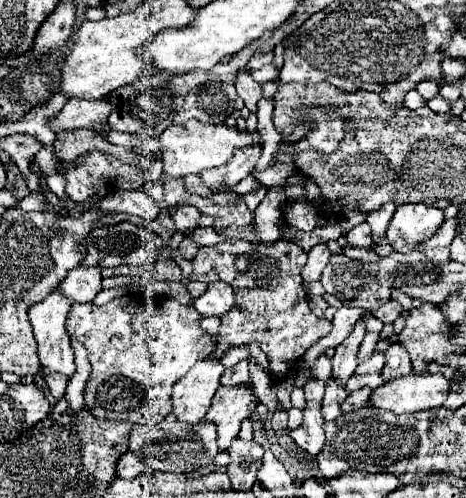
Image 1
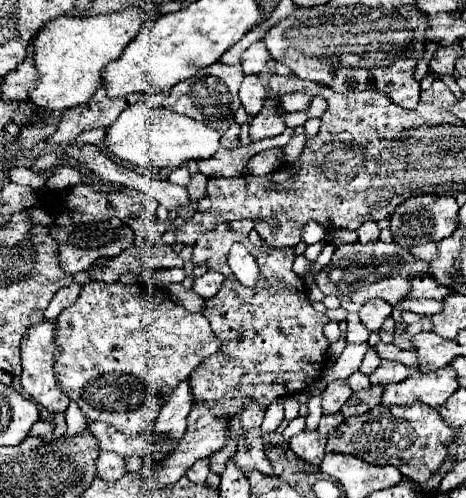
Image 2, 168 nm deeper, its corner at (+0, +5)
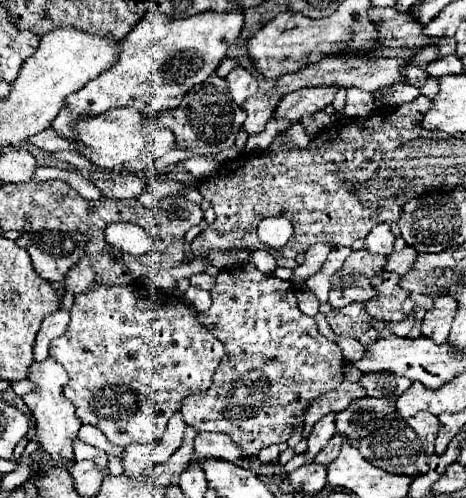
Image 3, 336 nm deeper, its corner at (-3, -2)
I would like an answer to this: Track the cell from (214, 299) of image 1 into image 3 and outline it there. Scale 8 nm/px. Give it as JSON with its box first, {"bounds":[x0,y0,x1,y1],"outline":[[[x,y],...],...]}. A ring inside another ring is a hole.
{"bounds":[189,273,215,291],"outline":[[[199,273],[199,275],[191,275],[189,277],[189,281],[191,281],[191,285],[193,287],[199,287],[199,289],[205,289],[205,291],[209,291],[213,285],[215,285],[215,279],[211,277],[211,275],[207,275],[207,273]]]}

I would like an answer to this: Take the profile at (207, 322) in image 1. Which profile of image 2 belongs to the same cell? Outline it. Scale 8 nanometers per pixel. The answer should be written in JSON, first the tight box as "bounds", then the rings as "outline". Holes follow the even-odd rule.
{"bounds":[168,284,206,312],"outline":[[[170,284],[168,292],[190,312],[202,312],[206,308],[206,302],[200,300],[200,296],[196,296],[194,290],[184,290],[182,284]]]}

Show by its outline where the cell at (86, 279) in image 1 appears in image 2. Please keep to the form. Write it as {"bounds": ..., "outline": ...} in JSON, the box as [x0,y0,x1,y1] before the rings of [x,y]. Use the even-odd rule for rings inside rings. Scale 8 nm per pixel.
{"bounds":[44,282,82,320],"outline":[[[72,282],[72,284],[66,286],[66,288],[60,288],[60,290],[54,294],[52,302],[48,304],[48,308],[46,308],[46,312],[44,312],[44,318],[46,318],[46,320],[58,318],[58,314],[60,314],[66,306],[70,306],[70,304],[74,304],[74,300],[78,300],[80,292],[82,292],[82,286],[76,284],[76,282]]]}

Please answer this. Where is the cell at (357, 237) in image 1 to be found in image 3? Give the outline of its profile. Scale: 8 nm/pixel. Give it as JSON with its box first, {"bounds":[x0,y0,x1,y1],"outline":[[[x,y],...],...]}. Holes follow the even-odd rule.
{"bounds":[365,223,395,255],"outline":[[[379,223],[371,229],[371,233],[367,235],[365,241],[367,241],[367,251],[379,253],[379,255],[389,255],[393,251],[395,235],[391,233],[387,223]]]}

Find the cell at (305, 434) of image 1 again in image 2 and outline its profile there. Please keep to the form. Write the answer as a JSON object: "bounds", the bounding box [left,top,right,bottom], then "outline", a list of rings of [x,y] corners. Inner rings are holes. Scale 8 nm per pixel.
{"bounds":[290,430,326,466],"outline":[[[302,430],[290,440],[290,448],[296,452],[296,456],[310,462],[312,466],[320,466],[326,454],[324,446],[326,446],[326,438],[320,436],[318,430]]]}

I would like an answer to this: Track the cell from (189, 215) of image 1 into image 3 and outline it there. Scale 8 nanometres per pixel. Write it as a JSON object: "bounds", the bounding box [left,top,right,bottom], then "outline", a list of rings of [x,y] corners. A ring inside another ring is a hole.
{"bounds":[29,129,77,151],"outline":[[[45,129],[37,137],[31,137],[29,141],[35,147],[43,149],[43,151],[61,151],[61,149],[65,149],[65,151],[77,151],[77,147],[75,147],[73,141],[67,141],[65,137],[59,137],[53,129]]]}

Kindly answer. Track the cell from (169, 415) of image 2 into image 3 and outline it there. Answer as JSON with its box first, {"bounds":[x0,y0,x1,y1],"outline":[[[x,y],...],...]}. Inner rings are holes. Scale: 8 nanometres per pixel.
{"bounds":[121,413,187,479],"outline":[[[175,413],[169,419],[167,429],[159,441],[147,443],[147,445],[123,447],[121,463],[123,463],[125,475],[129,479],[145,479],[155,465],[167,461],[179,449],[185,427],[187,425],[183,423],[183,417],[179,413]]]}

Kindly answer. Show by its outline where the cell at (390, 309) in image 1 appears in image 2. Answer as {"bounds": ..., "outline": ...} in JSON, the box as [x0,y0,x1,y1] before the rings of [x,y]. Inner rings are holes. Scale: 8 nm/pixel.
{"bounds":[360,300,392,332],"outline":[[[368,300],[368,304],[364,304],[364,308],[360,308],[360,320],[364,322],[364,326],[374,332],[374,330],[380,330],[382,322],[390,316],[392,312],[392,306],[384,300]]]}

